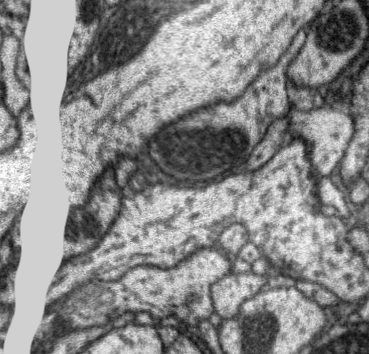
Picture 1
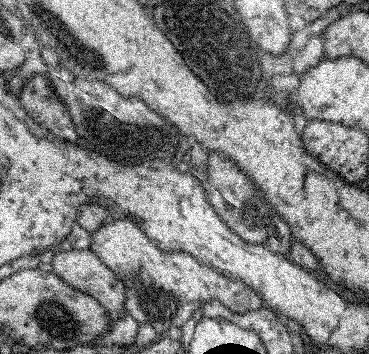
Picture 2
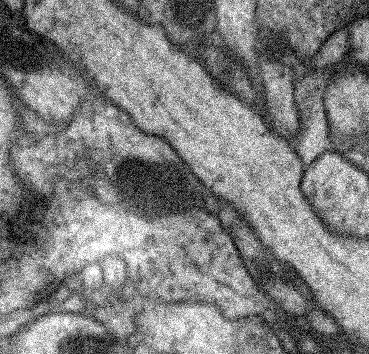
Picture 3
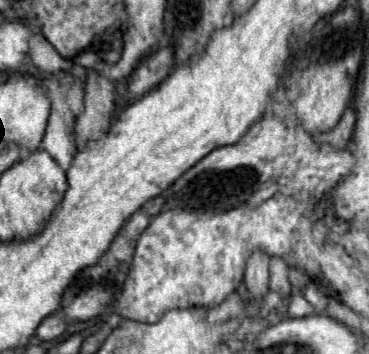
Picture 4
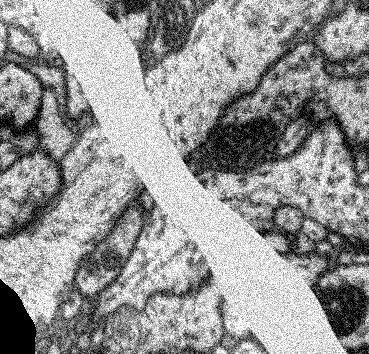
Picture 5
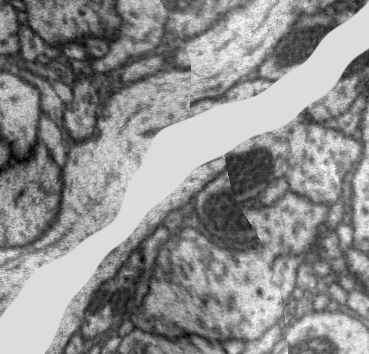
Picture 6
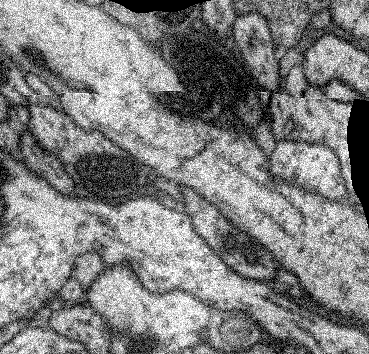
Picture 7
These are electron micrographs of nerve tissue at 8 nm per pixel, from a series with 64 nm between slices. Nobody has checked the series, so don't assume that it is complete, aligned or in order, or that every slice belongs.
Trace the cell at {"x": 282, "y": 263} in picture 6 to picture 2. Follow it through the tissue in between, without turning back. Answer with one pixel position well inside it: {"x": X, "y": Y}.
{"x": 89, "y": 217}

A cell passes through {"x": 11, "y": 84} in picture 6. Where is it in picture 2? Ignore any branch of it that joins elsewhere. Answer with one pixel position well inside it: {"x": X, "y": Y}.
{"x": 358, "y": 35}

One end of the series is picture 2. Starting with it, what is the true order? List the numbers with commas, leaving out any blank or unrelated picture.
2, 7, 1, 5, 3, 4, 6

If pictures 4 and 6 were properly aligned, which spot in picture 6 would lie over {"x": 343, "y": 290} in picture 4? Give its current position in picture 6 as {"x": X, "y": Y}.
{"x": 367, "y": 283}

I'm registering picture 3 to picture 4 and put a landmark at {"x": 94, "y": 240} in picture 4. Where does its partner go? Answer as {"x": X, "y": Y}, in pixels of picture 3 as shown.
{"x": 273, "y": 238}

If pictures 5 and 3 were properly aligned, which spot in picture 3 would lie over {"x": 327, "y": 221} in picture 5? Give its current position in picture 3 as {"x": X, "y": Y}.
{"x": 76, "y": 266}

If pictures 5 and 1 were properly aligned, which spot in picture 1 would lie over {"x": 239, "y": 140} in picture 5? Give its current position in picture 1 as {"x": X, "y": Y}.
{"x": 200, "y": 152}

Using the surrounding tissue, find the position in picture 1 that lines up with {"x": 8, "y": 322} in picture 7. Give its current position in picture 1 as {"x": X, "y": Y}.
{"x": 307, "y": 276}

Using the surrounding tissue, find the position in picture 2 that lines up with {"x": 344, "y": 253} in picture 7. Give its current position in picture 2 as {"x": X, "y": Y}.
{"x": 357, "y": 234}

